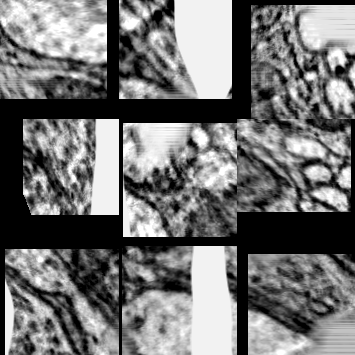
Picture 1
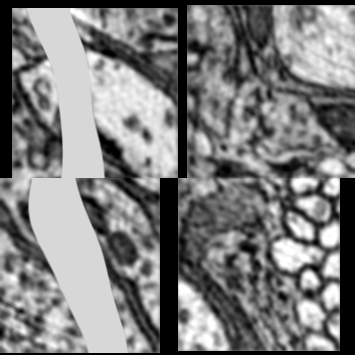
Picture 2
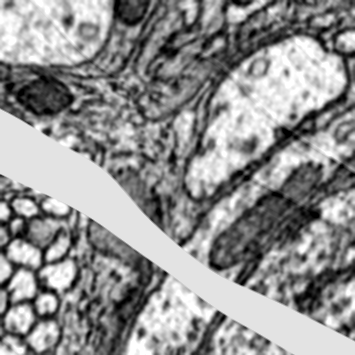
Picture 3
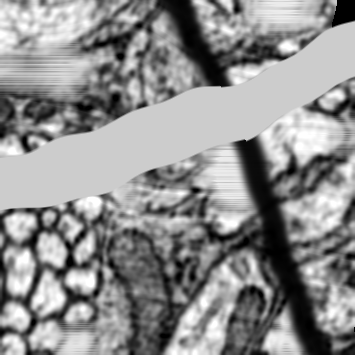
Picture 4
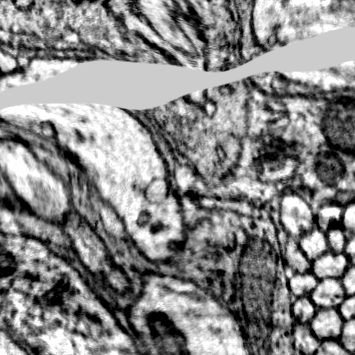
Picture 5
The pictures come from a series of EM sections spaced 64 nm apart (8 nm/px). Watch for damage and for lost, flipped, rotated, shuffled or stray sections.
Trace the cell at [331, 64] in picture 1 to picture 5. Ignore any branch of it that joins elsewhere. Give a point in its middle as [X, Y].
[304, 311]

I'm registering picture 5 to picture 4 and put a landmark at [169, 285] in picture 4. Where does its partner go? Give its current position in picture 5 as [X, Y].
[235, 289]

